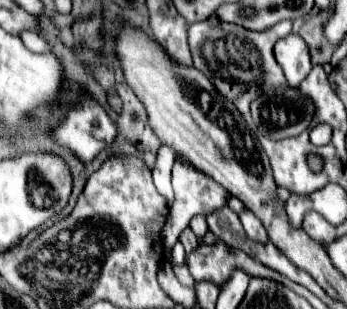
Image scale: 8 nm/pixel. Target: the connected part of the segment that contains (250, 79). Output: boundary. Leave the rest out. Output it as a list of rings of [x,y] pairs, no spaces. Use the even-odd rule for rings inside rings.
[[[212,16],[198,24],[190,24],[188,28],[188,44],[194,66],[210,78],[210,82],[222,96],[234,102],[234,106],[240,110],[248,126],[254,125],[250,102],[260,94],[260,88],[288,88],[286,76],[274,58],[274,44],[280,38],[288,36],[290,32],[292,32],[290,20],[282,20],[268,30],[254,32],[240,24],[220,22],[216,18],[212,20]]]

